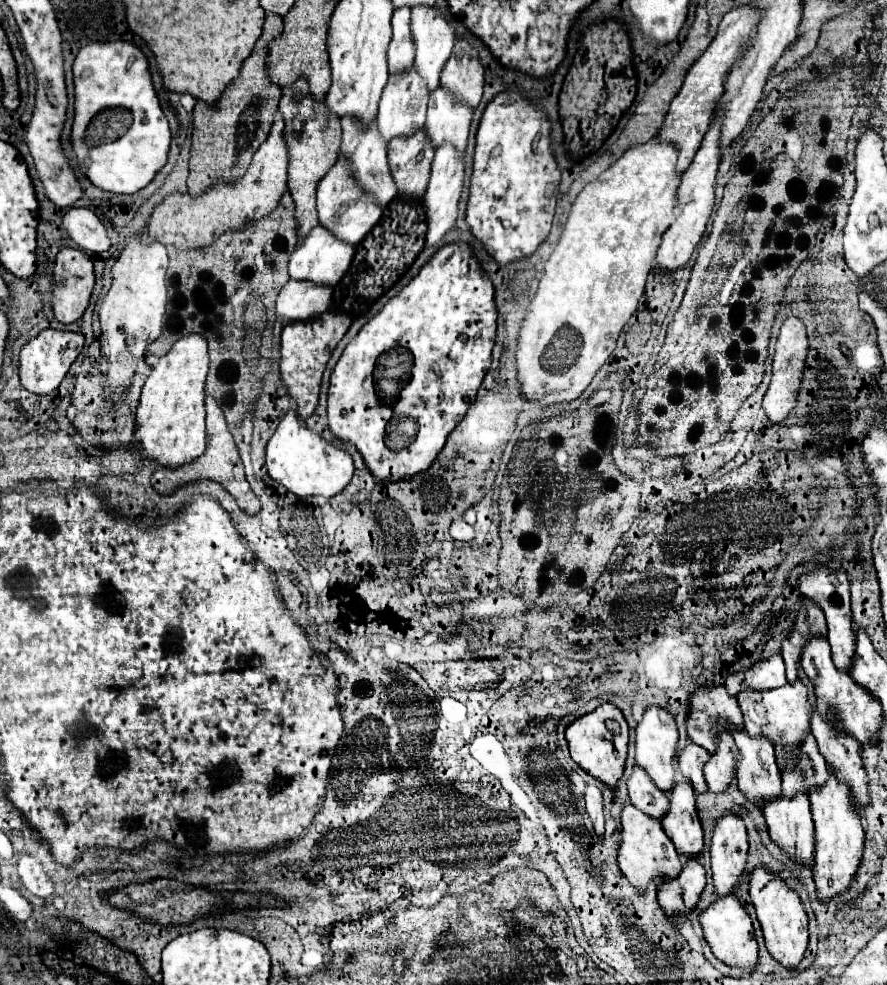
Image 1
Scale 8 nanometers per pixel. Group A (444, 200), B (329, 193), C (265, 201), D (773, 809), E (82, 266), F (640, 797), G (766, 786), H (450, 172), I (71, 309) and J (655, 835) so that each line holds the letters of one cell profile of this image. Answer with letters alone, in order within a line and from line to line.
A H
B
C
D
E I
F
G
J

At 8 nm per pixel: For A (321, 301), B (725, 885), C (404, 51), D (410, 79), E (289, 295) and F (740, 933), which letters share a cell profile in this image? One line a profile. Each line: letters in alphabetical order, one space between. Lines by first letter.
A E
B
C
D
F

